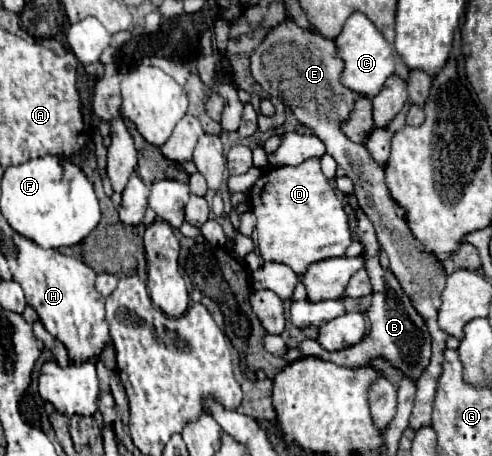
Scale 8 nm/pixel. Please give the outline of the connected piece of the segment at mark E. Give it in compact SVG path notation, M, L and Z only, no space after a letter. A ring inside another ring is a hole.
M286 18L278 26L274 26L268 36L262 40L262 44L256 48L256 52L250 56L252 60L252 76L254 80L270 94L280 98L294 116L308 126L324 144L326 152L338 162L338 166L344 168L346 176L354 182L354 194L358 198L360 208L366 212L370 222L376 228L380 248L390 258L390 270L400 280L400 286L412 300L418 314L426 320L430 338L432 338L432 358L422 376L418 378L418 392L410 416L410 430L418 432L424 426L430 426L430 414L432 414L432 402L436 396L438 376L442 372L442 354L446 350L446 334L438 328L438 306L440 306L440 294L446 284L446 270L444 266L434 258L434 254L424 252L422 244L414 240L410 234L410 228L404 218L396 214L396 202L392 200L386 182L384 182L384 170L372 160L370 152L364 144L350 142L338 128L342 120L348 118L354 100L358 94L348 90L340 84L340 72L342 72L342 60L336 56L336 44L324 36L320 36L316 30L300 28L294 20Z

